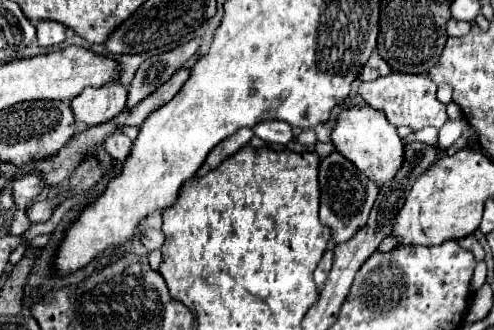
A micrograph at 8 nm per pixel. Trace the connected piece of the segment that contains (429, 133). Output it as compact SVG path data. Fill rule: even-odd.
M427 126L415 134L409 134L403 139L404 143L411 143L415 141L423 142L423 144L435 144L439 138L439 130L433 128L433 126Z

